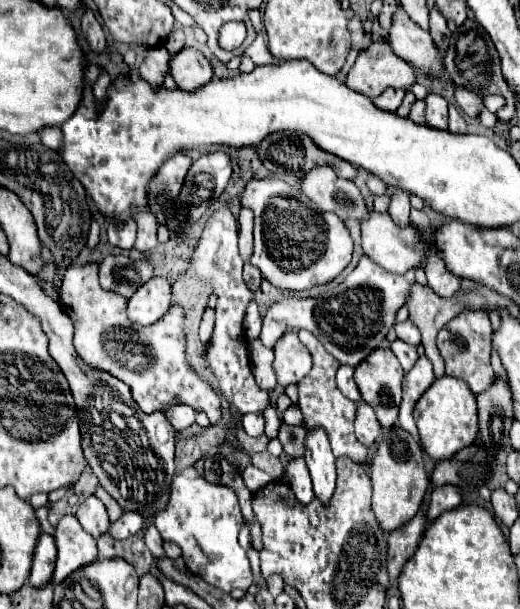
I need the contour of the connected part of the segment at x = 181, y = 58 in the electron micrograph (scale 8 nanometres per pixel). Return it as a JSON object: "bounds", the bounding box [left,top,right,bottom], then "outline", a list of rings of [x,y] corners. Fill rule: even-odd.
{"bounds":[170,48,214,90],"outline":[[[182,48],[178,54],[170,58],[170,76],[178,84],[180,90],[194,90],[206,84],[214,74],[212,66],[200,50]]]}

